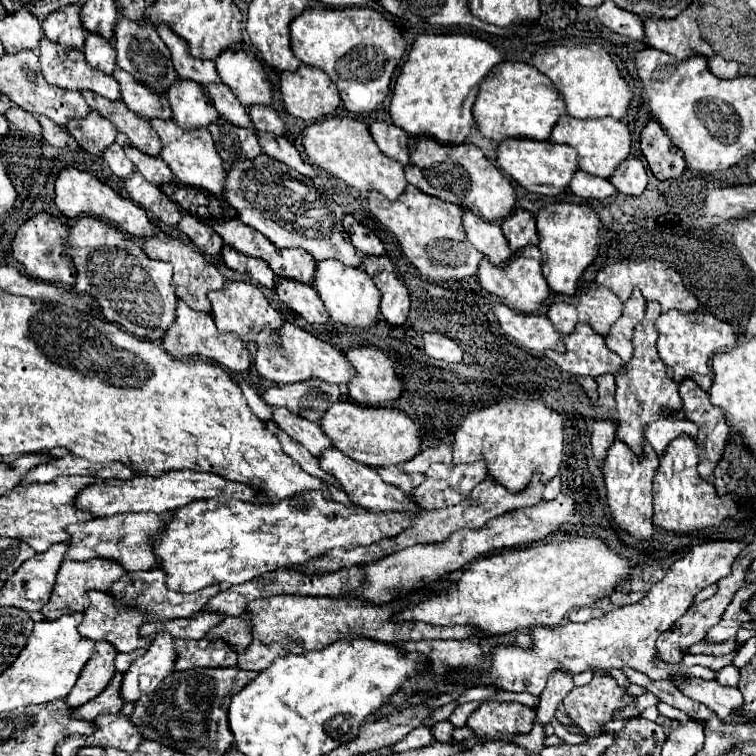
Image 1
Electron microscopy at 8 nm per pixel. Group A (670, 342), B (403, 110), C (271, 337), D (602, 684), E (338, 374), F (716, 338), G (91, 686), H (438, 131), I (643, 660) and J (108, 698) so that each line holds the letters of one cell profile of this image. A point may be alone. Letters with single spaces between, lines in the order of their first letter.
A F
B H
C E
D
G
I
J

